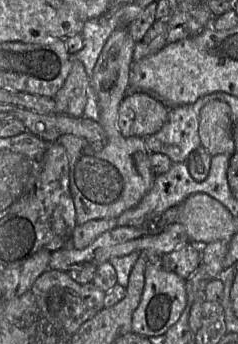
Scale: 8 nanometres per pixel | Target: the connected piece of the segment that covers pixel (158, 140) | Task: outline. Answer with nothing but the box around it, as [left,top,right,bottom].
[143,94,211,163]

